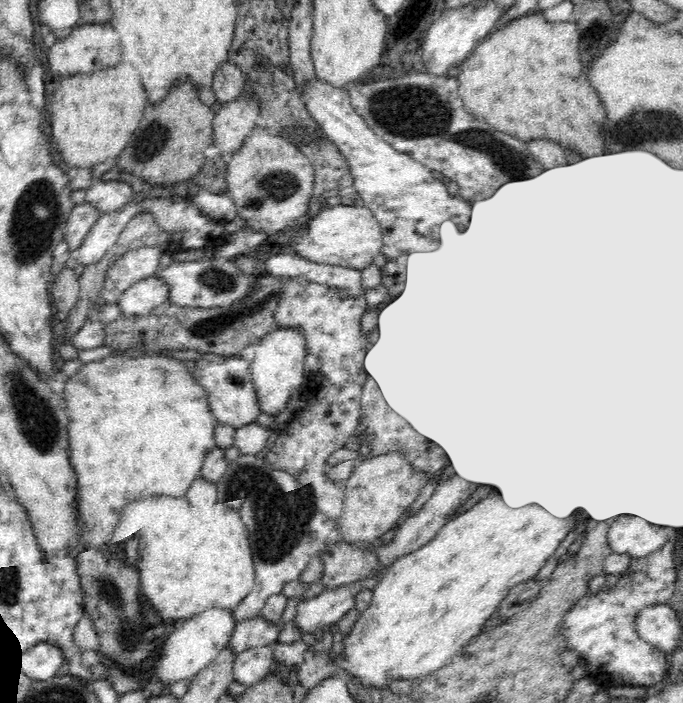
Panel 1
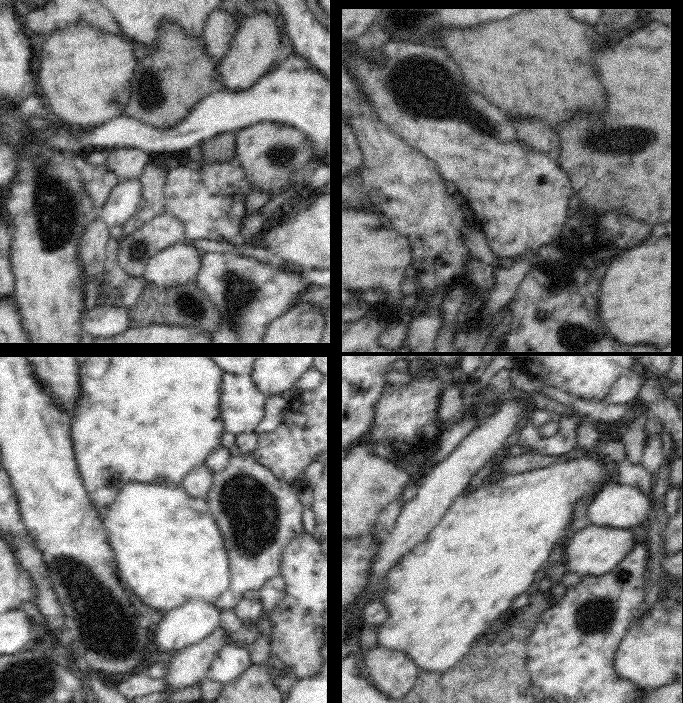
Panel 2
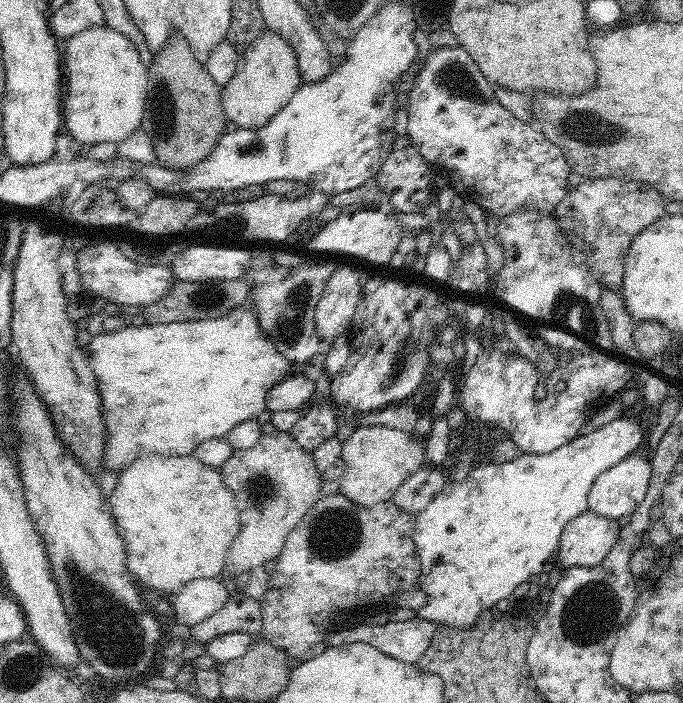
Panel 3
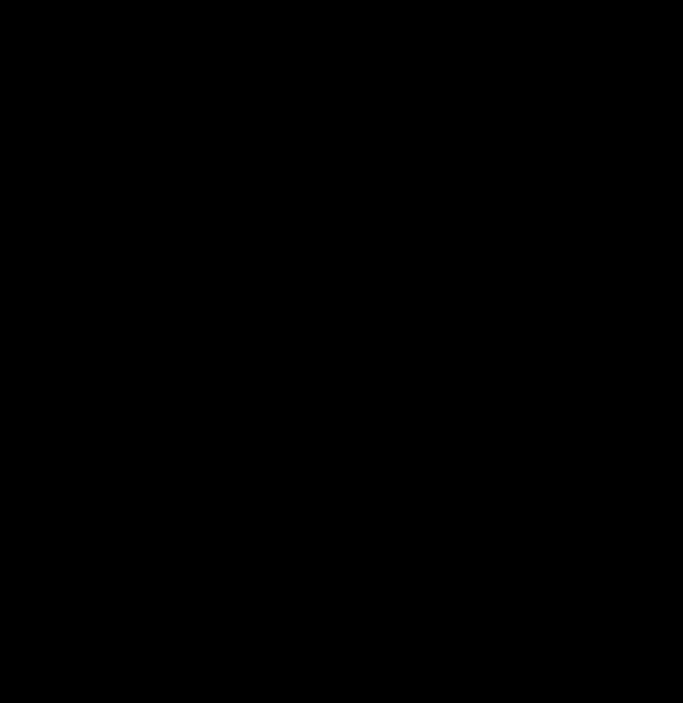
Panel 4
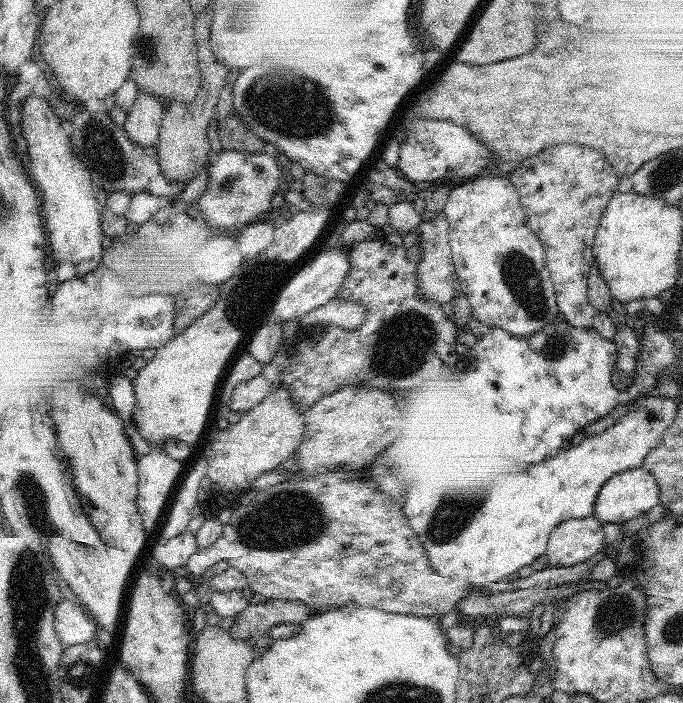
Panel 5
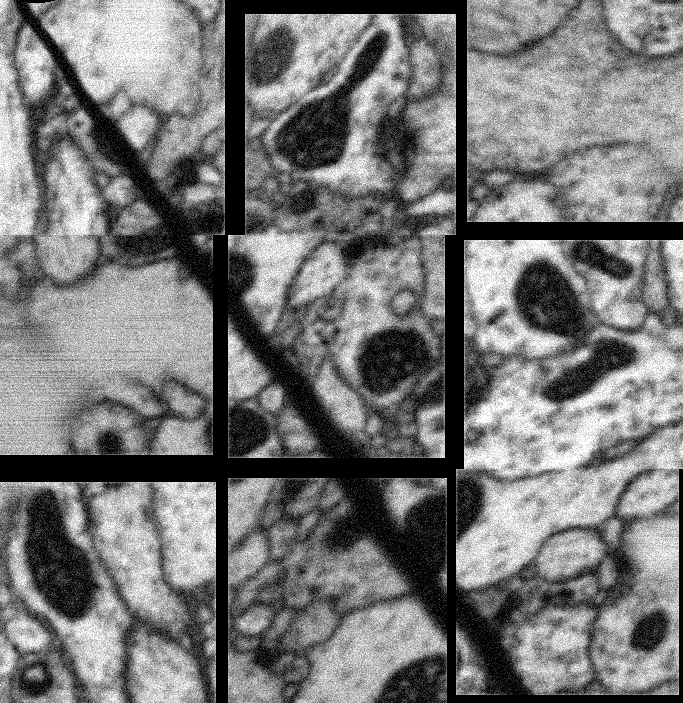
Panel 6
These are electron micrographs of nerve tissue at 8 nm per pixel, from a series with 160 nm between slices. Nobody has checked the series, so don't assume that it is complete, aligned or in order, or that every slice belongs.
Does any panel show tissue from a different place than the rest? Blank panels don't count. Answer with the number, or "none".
none

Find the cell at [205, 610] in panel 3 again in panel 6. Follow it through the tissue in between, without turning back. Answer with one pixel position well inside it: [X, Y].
[252, 554]

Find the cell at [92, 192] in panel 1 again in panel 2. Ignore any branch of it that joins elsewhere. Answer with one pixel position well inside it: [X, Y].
[129, 163]

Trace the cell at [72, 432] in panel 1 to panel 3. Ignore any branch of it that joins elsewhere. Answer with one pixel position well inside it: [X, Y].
[172, 385]

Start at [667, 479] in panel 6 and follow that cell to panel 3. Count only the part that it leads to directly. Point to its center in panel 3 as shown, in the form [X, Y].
[620, 490]

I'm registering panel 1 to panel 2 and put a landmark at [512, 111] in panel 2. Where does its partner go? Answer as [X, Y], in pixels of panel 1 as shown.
[501, 117]

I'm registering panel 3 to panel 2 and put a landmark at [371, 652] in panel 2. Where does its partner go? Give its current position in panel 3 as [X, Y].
[378, 631]

